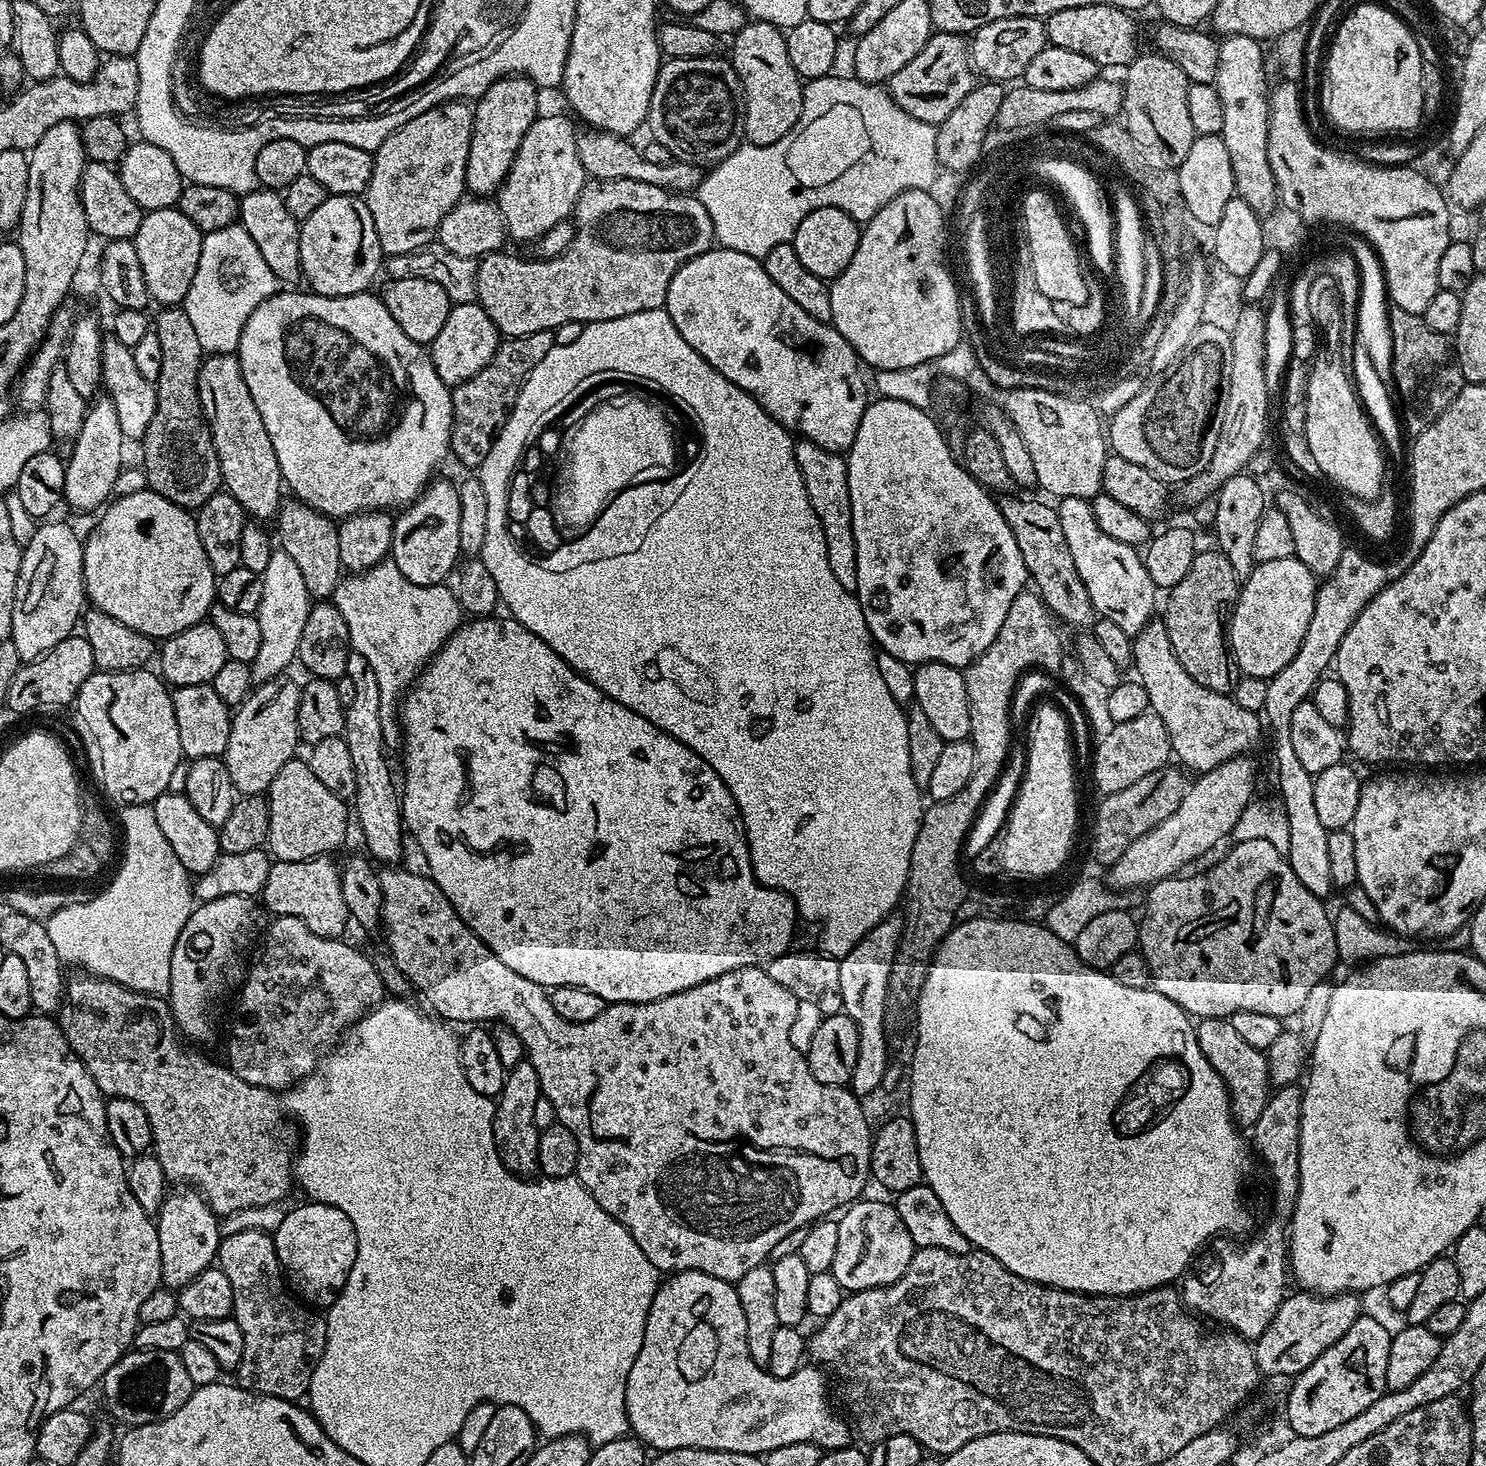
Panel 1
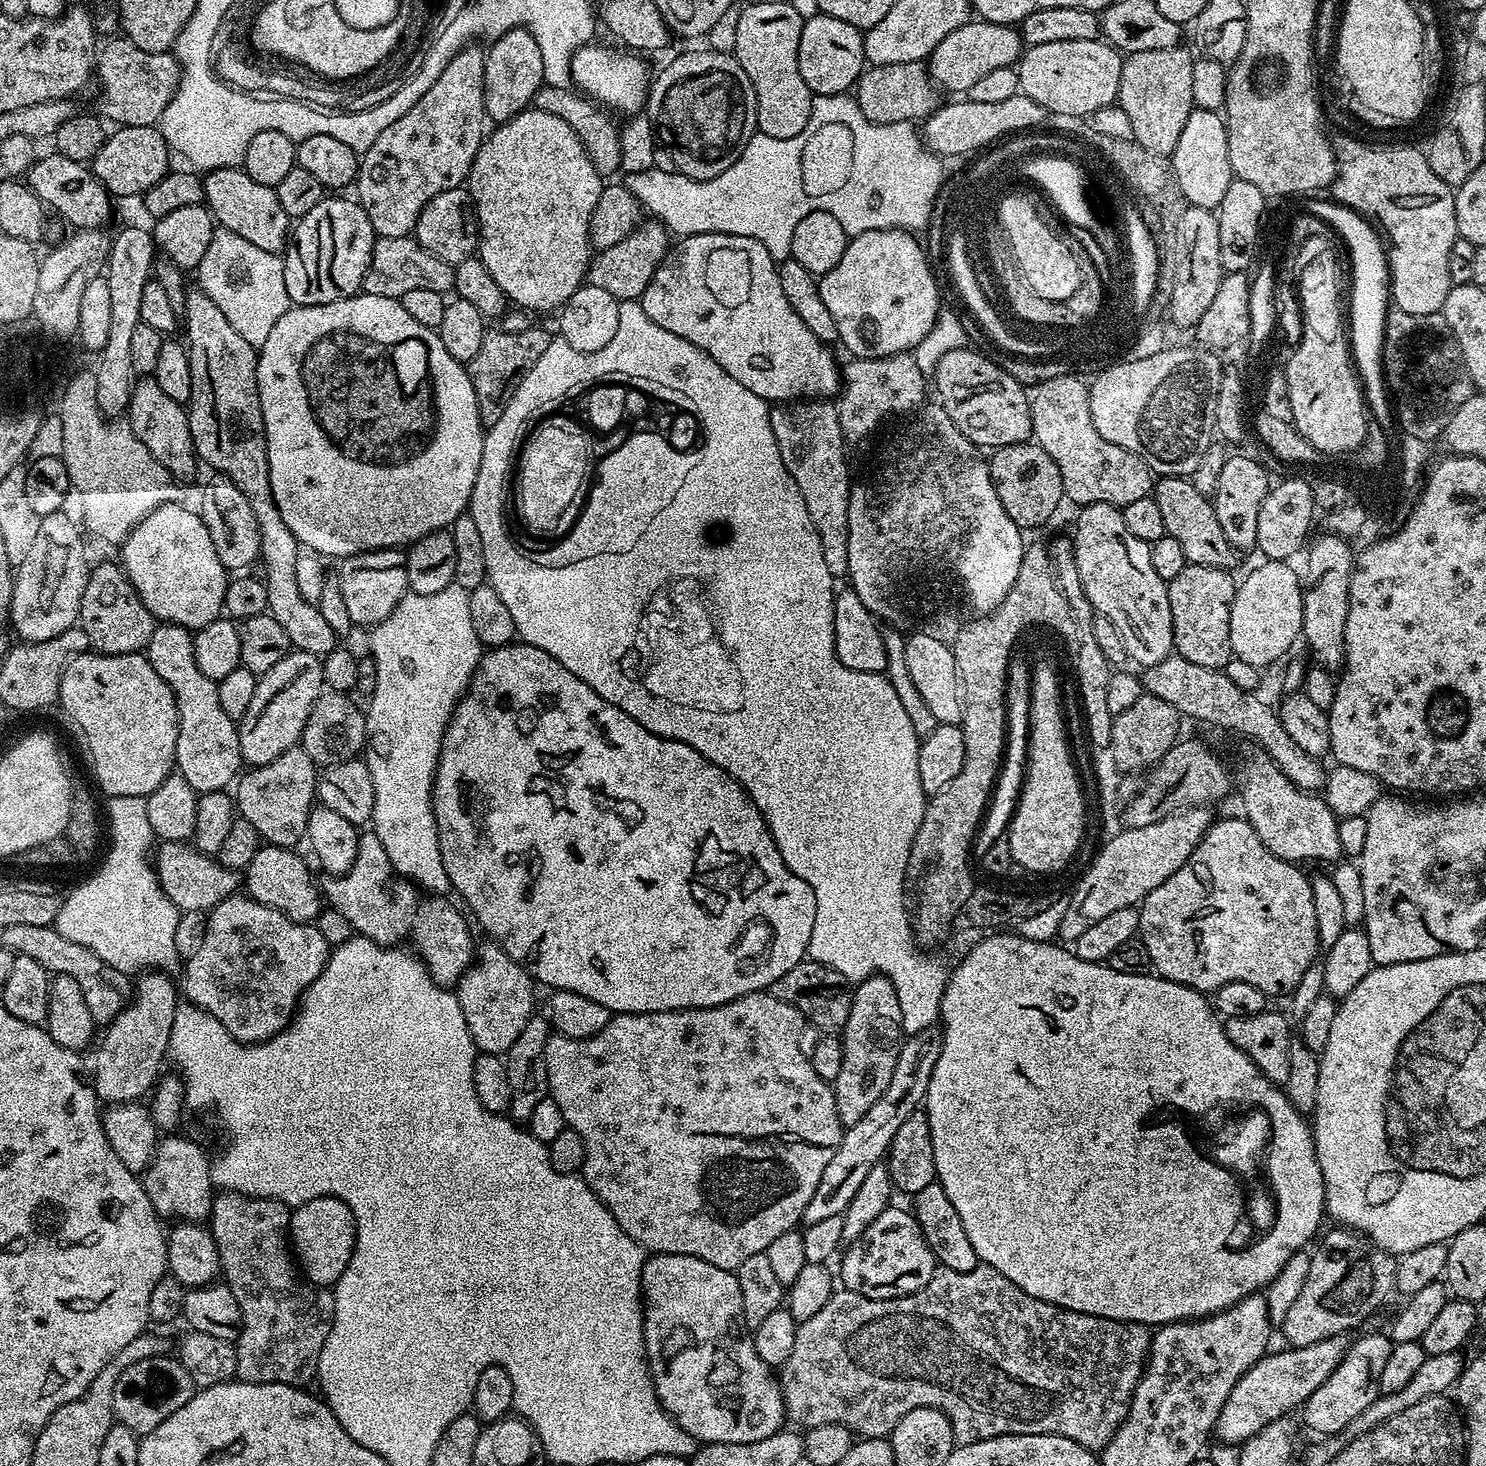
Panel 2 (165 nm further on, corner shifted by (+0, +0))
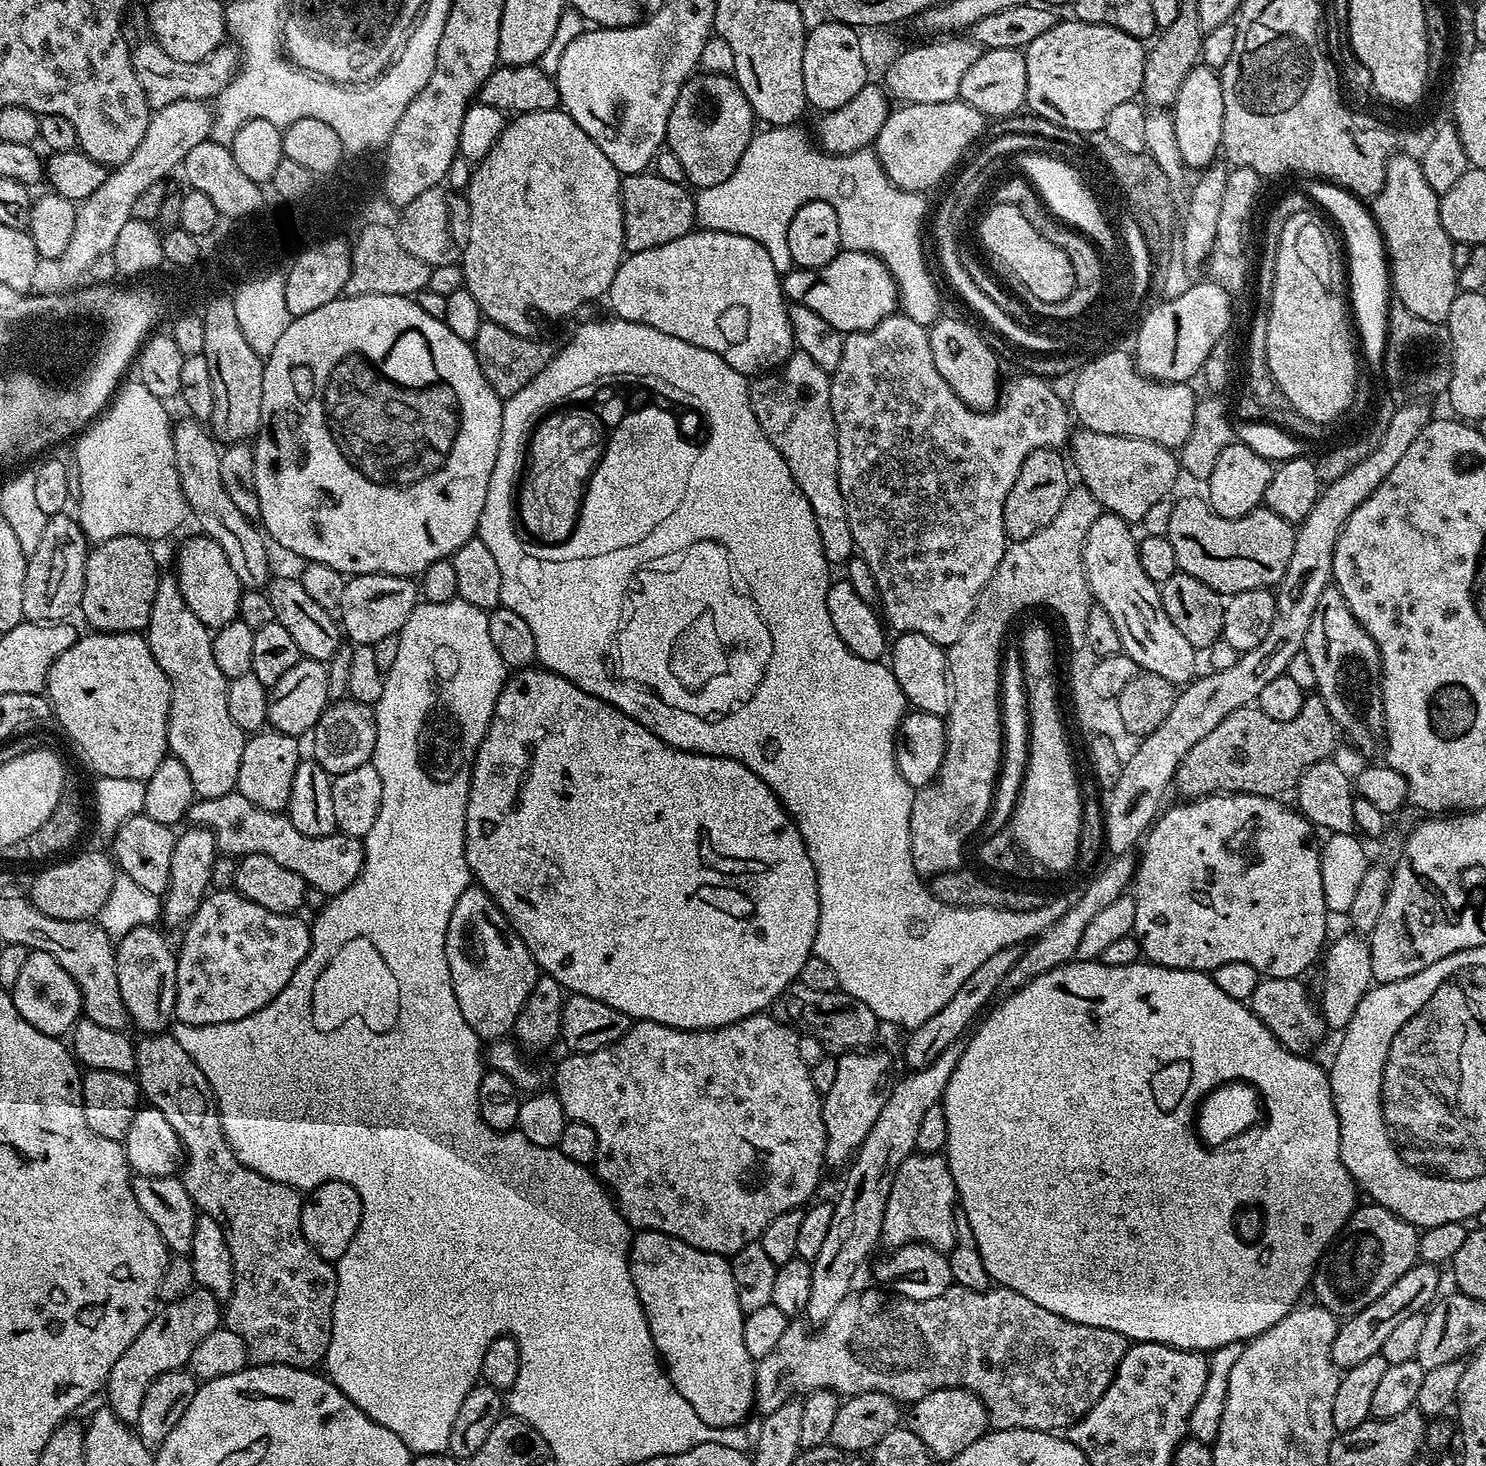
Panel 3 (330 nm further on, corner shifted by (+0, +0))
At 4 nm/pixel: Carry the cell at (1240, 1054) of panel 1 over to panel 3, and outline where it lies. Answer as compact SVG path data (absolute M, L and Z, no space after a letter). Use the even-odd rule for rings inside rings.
M1265 976L1258 982L1250 1001L1252 1013L1290 1050L1299 1056L1308 1056L1311 1048L1326 1033L1324 1017L1315 999L1308 997L1308 988L1300 978L1270 978Z

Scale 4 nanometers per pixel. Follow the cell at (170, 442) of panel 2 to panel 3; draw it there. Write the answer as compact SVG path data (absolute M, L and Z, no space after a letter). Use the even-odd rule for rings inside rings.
M183 419L175 421L172 437L174 462L191 519L193 521L196 519L200 523L199 531L203 535L218 542L218 546L222 546L226 558L230 558L234 574L238 574L241 589L263 589L274 572L268 565L269 545L266 543L265 533L253 521L248 520L246 514L242 514L242 510L234 506L230 494L226 494L222 486L222 473L218 471L221 449L210 435L209 429L199 420Z

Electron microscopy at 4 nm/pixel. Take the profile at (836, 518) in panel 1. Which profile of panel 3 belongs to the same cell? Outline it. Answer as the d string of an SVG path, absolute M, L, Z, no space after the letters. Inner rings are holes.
M796 350L779 368L755 377L751 381L748 393L754 418L758 418L758 426L762 426L774 450L782 454L786 466L790 466L790 474L794 474L794 482L798 482L798 490L806 494L810 502L810 510L814 510L814 518L818 522L818 538L822 538L822 550L826 554L829 565L844 566L856 552L856 543L854 534L850 534L846 502L842 498L842 490L838 482L838 438L834 426L834 414L830 410L831 385L830 373L822 370L822 366L816 365L806 353Z

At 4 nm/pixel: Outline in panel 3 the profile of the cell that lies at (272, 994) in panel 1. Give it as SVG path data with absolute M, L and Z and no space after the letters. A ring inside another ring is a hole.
M212 890L205 895L183 929L184 941L176 952L177 960L177 998L175 1019L182 1024L197 1028L207 1024L225 1024L252 1016L262 1006L266 1006L294 978L294 970L306 958L312 941L309 921L299 920L299 915L283 916L250 902L235 890Z

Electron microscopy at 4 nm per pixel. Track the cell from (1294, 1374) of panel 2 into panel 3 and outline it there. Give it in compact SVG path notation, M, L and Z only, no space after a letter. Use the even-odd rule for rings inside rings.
M1418 1262L1413 1268L1406 1270L1406 1274L1402 1274L1402 1278L1398 1278L1398 1282L1394 1282L1394 1286L1386 1290L1386 1294L1382 1294L1382 1298L1370 1302L1370 1306L1347 1317L1337 1327L1332 1346L1332 1360L1336 1367L1347 1370L1366 1362L1366 1358L1380 1355L1382 1342L1390 1338L1391 1332L1404 1319L1410 1318L1410 1314L1424 1312L1437 1299L1436 1291L1440 1288L1440 1272L1441 1269L1435 1264Z

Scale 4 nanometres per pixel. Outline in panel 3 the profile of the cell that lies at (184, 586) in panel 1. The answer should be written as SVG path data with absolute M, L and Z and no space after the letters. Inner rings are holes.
M195 534L180 548L180 572L178 579L182 598L186 598L186 606L198 614L198 618L210 630L226 626L237 619L236 611L242 591L238 582L238 574L230 566L230 558L226 558L222 546L203 534Z

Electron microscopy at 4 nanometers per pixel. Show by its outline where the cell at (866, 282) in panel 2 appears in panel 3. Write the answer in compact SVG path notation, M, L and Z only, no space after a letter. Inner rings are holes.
M842 250L821 268L793 267L783 273L782 283L784 295L791 303L810 306L814 314L845 334L870 330L898 308L896 279L887 266L869 252Z

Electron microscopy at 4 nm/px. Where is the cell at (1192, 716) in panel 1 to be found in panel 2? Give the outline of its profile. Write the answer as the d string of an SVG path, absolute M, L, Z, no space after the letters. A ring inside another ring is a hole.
M1252 750L1240 764L1238 792L1244 803L1243 819L1258 834L1262 846L1281 860L1299 865L1300 860L1332 860L1342 856L1342 842L1338 842L1338 817L1330 810L1323 795L1303 792L1263 750Z

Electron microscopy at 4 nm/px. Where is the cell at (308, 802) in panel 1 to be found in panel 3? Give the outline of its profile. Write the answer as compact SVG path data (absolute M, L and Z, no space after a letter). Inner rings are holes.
M261 730L249 735L244 742L242 763L238 765L236 791L242 794L242 798L250 798L250 802L254 802L254 806L260 806L262 810L283 813L290 802L290 786L294 786L294 770L298 770L302 759L300 743L297 737L275 730Z

